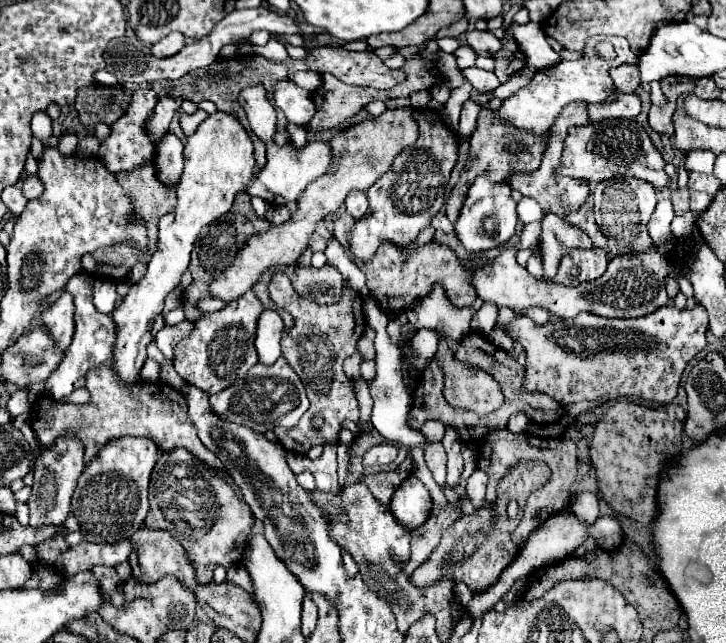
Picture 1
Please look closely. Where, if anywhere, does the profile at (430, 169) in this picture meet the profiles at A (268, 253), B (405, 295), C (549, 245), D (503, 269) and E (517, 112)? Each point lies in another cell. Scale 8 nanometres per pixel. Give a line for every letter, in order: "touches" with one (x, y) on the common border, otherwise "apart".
A: touches (400, 152)
B: touches (379, 247)
C: apart
D: apart
E: apart

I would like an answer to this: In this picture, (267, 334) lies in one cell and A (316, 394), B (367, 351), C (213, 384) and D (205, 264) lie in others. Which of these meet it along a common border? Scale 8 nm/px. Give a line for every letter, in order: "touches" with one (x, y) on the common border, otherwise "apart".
A: touches (280, 343)
B: apart
C: touches (255, 336)
D: apart

